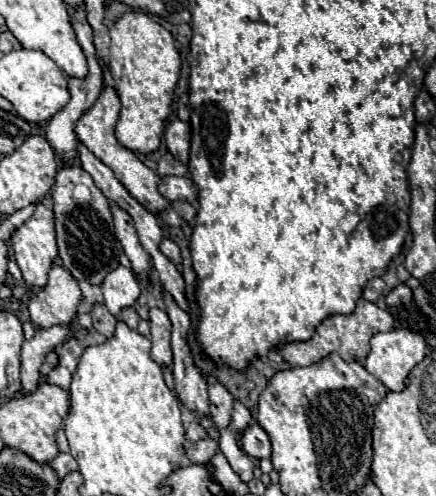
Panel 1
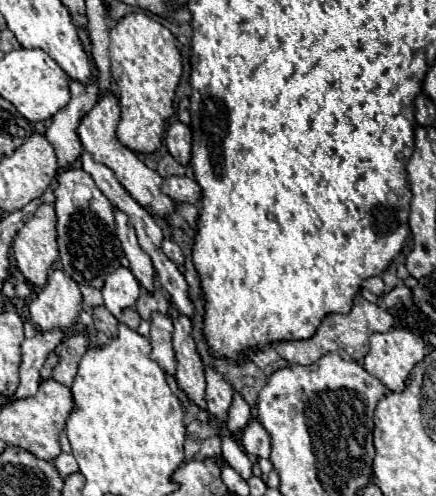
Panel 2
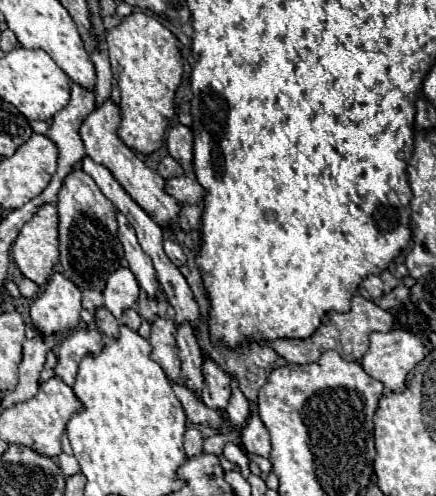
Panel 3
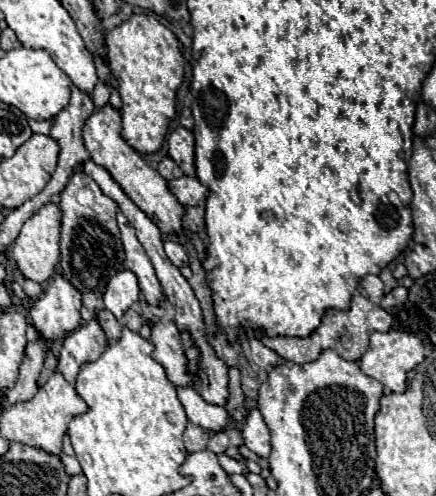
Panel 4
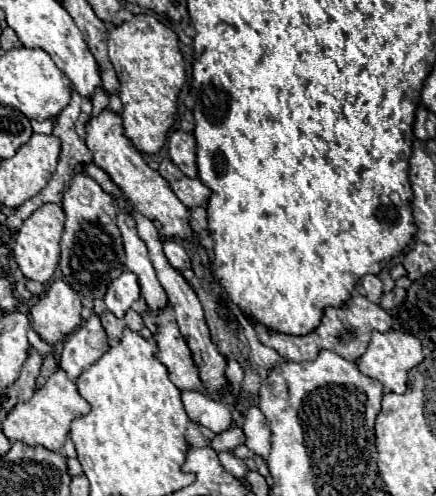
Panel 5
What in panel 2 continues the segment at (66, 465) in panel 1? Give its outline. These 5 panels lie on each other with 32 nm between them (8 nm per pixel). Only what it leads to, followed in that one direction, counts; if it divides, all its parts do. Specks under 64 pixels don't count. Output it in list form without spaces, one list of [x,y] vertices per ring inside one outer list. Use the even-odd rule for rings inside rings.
[[[60,454],[52,464],[58,468],[58,472],[60,472],[62,478],[66,478],[68,474],[72,474],[72,472],[78,470],[78,462],[74,460],[72,454]]]

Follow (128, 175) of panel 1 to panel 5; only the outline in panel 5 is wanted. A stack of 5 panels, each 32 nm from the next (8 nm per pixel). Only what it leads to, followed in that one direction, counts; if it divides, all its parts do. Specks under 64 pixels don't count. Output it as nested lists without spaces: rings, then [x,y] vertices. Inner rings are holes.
[[[104,108],[98,116],[92,116],[86,124],[86,144],[88,150],[94,154],[94,164],[108,172],[112,182],[124,192],[124,196],[132,202],[132,206],[146,218],[150,218],[162,236],[194,240],[192,230],[188,226],[190,210],[176,198],[168,182],[142,160],[140,152],[124,136],[120,114],[112,112],[110,108]]]

